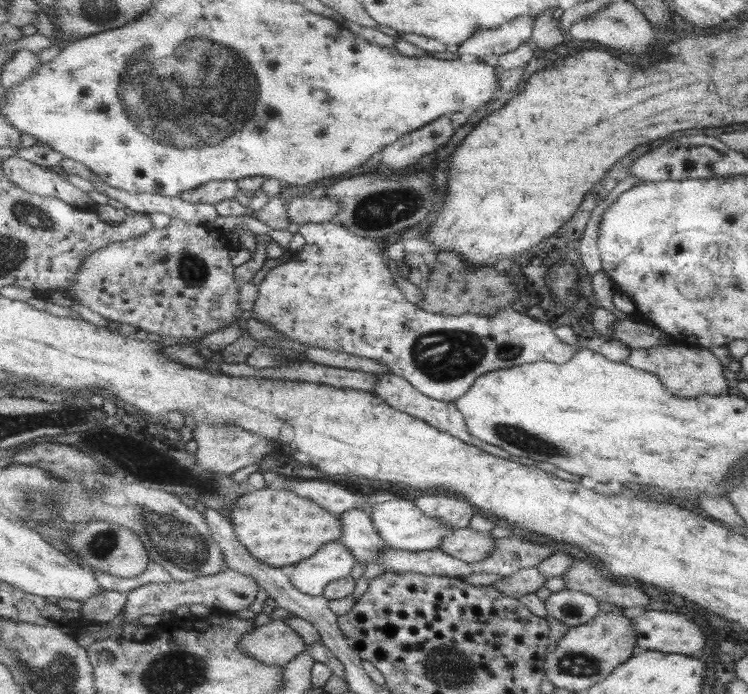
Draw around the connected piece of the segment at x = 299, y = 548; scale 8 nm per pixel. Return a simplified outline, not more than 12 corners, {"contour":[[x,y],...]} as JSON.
{"contour":[[280,482],[244,493],[232,522],[288,570],[344,536],[341,516]]}

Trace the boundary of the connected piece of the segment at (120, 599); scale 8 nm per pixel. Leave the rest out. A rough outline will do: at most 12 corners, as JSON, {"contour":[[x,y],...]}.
{"contour":[[105,590],[83,603],[82,617],[110,622],[128,606],[128,594]]}

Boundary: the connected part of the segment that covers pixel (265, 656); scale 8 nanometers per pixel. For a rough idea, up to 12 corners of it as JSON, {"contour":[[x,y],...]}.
{"contour":[[284,619],[256,626],[241,642],[248,654],[283,667],[306,653]]}

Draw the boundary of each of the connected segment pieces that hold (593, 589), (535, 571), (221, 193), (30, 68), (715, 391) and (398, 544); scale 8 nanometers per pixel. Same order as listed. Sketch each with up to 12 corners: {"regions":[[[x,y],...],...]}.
{"regions":[[[573,561],[566,589],[589,594],[605,608],[652,602],[642,589],[618,584],[594,564]],[[540,567],[520,569],[496,585],[512,598],[544,588],[548,577]],[[213,180],[184,191],[194,204],[216,205],[241,194],[237,180]],[[19,50],[4,69],[2,85],[16,88],[42,67],[36,52]],[[698,345],[632,349],[626,363],[672,396],[729,391],[719,360]],[[416,501],[378,503],[372,512],[392,548],[440,549],[456,529]]]}

